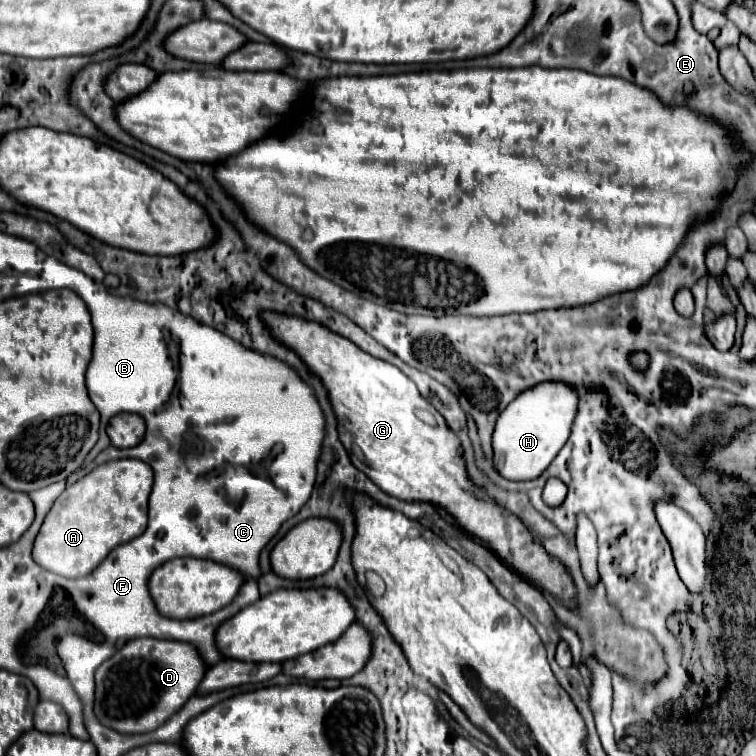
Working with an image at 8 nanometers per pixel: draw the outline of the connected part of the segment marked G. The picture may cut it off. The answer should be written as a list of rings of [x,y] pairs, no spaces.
[[[265,310],[261,314],[261,318],[263,318],[263,324],[269,328],[271,336],[275,340],[279,340],[279,344],[287,346],[289,350],[293,348],[295,354],[305,362],[305,366],[315,376],[321,378],[321,382],[329,394],[335,418],[337,418],[337,430],[341,436],[341,444],[345,446],[355,468],[365,472],[381,490],[385,490],[391,496],[397,496],[401,500],[425,500],[431,504],[439,504],[451,516],[455,516],[455,520],[467,532],[479,536],[491,548],[495,548],[497,554],[501,558],[505,558],[515,570],[529,574],[529,578],[533,578],[537,584],[547,588],[557,598],[565,600],[565,604],[571,604],[571,600],[575,596],[575,586],[573,586],[571,578],[567,576],[565,568],[533,540],[533,536],[529,534],[529,530],[525,528],[525,524],[521,520],[517,520],[515,516],[505,512],[501,506],[493,504],[483,492],[479,492],[469,482],[467,472],[465,472],[465,464],[463,464],[463,456],[461,456],[459,438],[447,428],[443,416],[429,404],[429,400],[425,400],[419,394],[415,384],[397,366],[383,362],[367,352],[361,352],[361,348],[357,344],[351,344],[351,340],[347,340],[345,336],[339,336],[339,334],[331,332],[327,326],[317,324],[313,320],[305,320],[301,316],[279,314],[273,310]]]

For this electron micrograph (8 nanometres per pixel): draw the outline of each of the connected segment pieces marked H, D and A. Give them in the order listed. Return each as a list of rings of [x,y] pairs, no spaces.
[[[547,382],[521,392],[497,418],[493,432],[493,468],[507,480],[525,482],[539,478],[553,462],[571,434],[575,420],[575,392],[567,384]]]
[[[155,638],[131,640],[97,668],[93,712],[103,726],[115,732],[153,732],[183,708],[183,704],[195,694],[203,674],[205,664],[189,644]]]
[[[127,458],[127,460],[111,460],[97,466],[85,478],[67,486],[63,494],[53,502],[49,514],[43,520],[43,526],[33,544],[33,560],[47,568],[53,574],[65,578],[81,578],[95,570],[105,556],[119,544],[137,538],[147,528],[147,500],[153,486],[153,470],[143,460]]]

